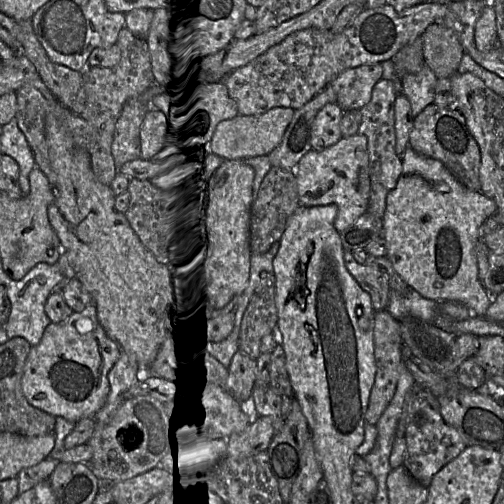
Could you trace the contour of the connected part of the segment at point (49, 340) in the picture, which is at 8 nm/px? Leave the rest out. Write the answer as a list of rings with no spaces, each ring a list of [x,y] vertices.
[[[94,303],[82,311],[73,311],[64,321],[50,322],[44,330],[37,345],[31,346],[21,378],[21,388],[26,400],[54,417],[61,416],[70,422],[77,423],[87,417],[94,417],[106,403],[110,391],[108,373],[120,355],[119,344],[110,339],[97,319]]]

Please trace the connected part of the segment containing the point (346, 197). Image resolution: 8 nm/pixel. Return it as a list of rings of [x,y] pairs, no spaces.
[[[365,135],[341,138],[336,144],[322,151],[310,150],[299,160],[293,174],[300,206],[337,206],[334,227],[339,233],[349,228],[368,209],[371,183]]]

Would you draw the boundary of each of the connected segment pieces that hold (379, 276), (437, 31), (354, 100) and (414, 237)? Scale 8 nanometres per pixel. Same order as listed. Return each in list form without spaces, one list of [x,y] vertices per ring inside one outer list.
[[[344,251],[343,257],[349,273],[370,295],[374,311],[385,310],[391,293],[387,277],[376,266],[369,263],[358,264],[349,251]]]
[[[434,22],[421,34],[421,39],[425,63],[437,79],[457,73],[465,52],[454,30]]]
[[[381,63],[366,64],[344,70],[329,86],[335,91],[336,104],[343,111],[360,110],[371,100],[373,87],[381,78]]]
[[[408,146],[401,157],[402,171],[397,185],[386,197],[382,217],[382,236],[386,243],[387,258],[402,280],[424,298],[435,301],[456,301],[467,306],[477,316],[486,317],[491,305],[491,295],[478,277],[475,247],[482,239],[487,221],[498,212],[496,203],[480,191],[464,187],[444,166],[434,158],[416,153]]]

